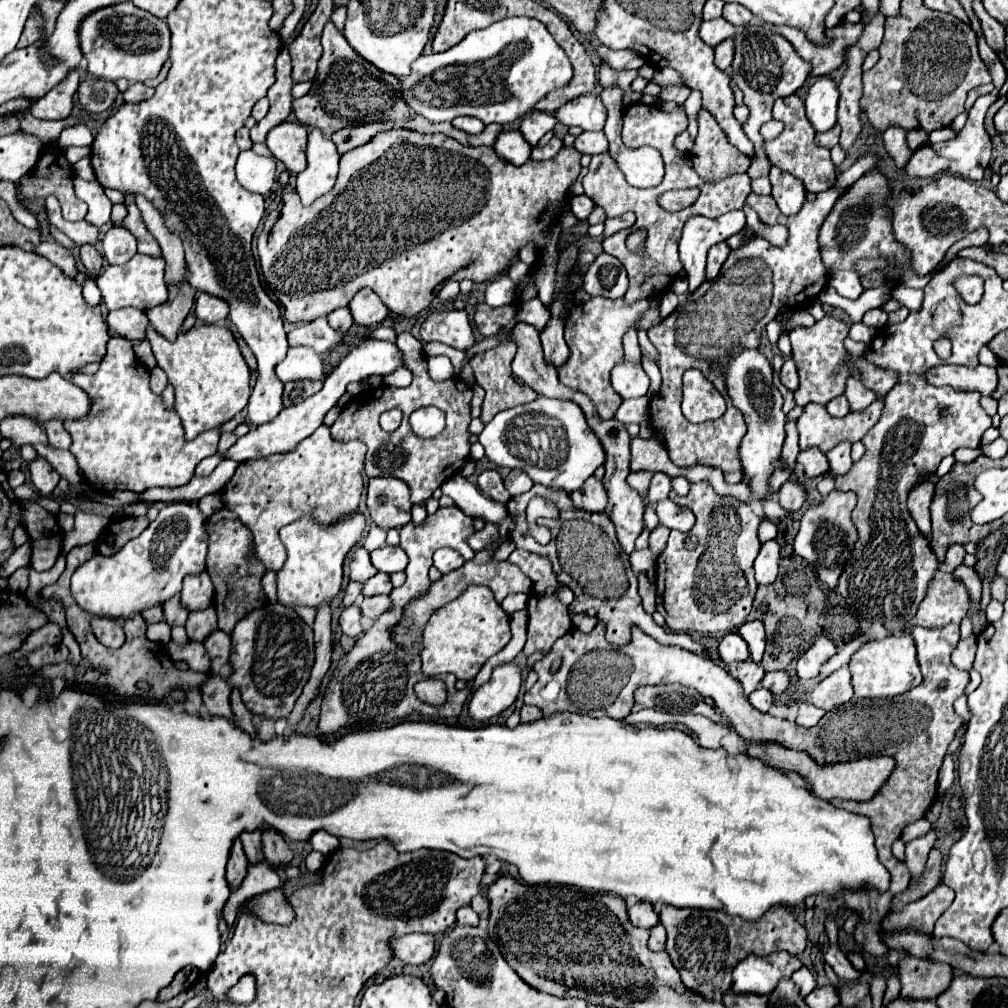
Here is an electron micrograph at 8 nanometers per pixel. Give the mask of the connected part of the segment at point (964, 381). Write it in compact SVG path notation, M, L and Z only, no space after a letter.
M937 365L923 373L929 385L941 387L949 385L955 391L979 391L981 395L991 395L997 387L995 367L965 367L965 365Z

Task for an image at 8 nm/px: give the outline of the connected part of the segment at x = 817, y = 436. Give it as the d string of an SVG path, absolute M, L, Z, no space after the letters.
M877 401L873 405L869 405L865 411L859 411L859 413L849 413L845 417L833 417L827 413L827 409L823 405L817 405L817 403L809 403L809 407L805 407L805 413L799 417L797 421L797 429L799 429L799 445L801 449L809 449L809 447L819 447L823 453L829 453L837 443L841 441L861 441L863 435L879 421L881 417L881 411L883 411L883 401Z

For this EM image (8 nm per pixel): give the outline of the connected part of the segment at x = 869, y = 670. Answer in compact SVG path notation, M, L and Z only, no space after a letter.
M897 633L889 635L879 641L869 641L865 643L849 661L849 671L851 671L851 683L853 691L861 699L881 699L881 697L895 697L901 695L921 683L921 671L917 663L917 653L915 653L915 643L909 633Z

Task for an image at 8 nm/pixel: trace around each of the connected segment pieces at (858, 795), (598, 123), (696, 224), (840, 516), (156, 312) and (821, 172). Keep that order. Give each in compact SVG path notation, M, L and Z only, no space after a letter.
M749 743L749 755L769 761L773 763L773 767L785 771L785 773L793 773L799 775L805 785L809 787L809 791L813 791L817 797L829 801L833 797L839 799L853 799L853 801L869 801L879 787L889 779L891 771L893 771L893 759L889 757L871 757L871 759L859 759L853 763L839 763L839 765L825 765L825 767L817 767L813 765L813 759L809 759L809 755L801 753L801 751L789 751L787 747L777 747L777 743L771 743L769 747L757 747L755 743Z
M587 93L567 101L553 115L559 123L567 127L579 125L585 131L601 131L605 127L607 109L595 93Z
M741 209L729 211L719 219L705 219L697 215L685 223L681 243L679 243L679 255L689 279L687 293L695 293L697 287L705 281L707 251L715 243L725 241L731 235L739 233L743 227L745 227L745 213Z
M833 491L829 497L821 499L819 503L809 503L809 509L803 513L799 521L801 527L793 541L793 551L795 555L815 565L819 579L829 589L837 587L837 579L849 559L849 549L857 541L857 529L851 523L851 511L855 509L855 503L857 503L857 495Z
M181 283L181 285L169 285L169 299L163 305L151 307L149 311L145 311L149 323L169 341L173 341L177 337L179 327L183 325L183 319L187 317L187 313L193 307L193 299L195 299L195 291L189 283Z
M797 95L777 99L773 105L773 117L783 121L785 129L781 131L781 135L777 139L763 143L769 163L799 177L803 181L807 193L821 193L821 191L831 189L837 181L837 167L833 165L833 161L829 157L829 149L815 145L815 129L805 115L803 101Z

